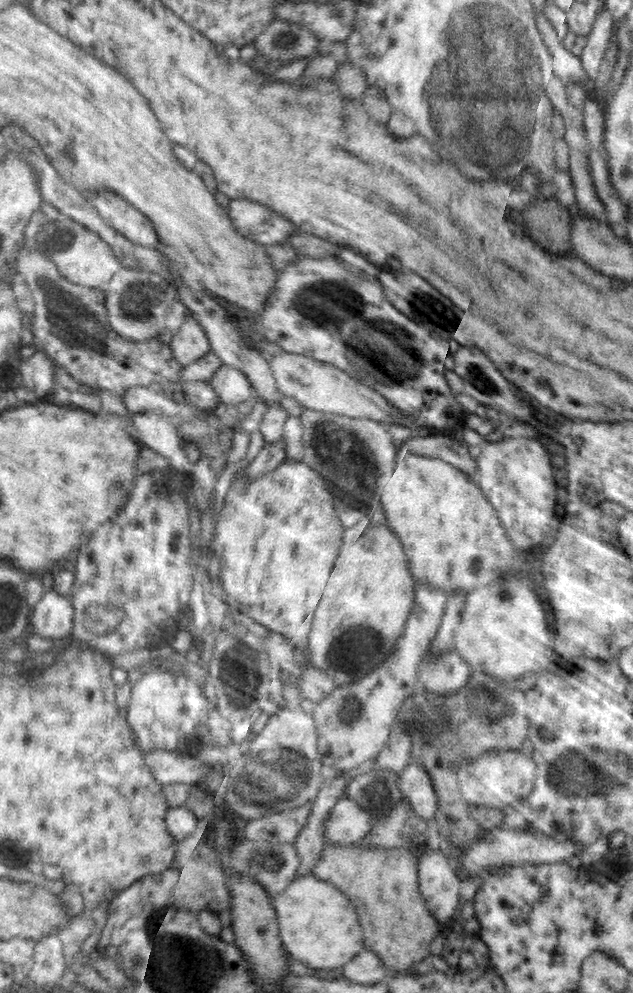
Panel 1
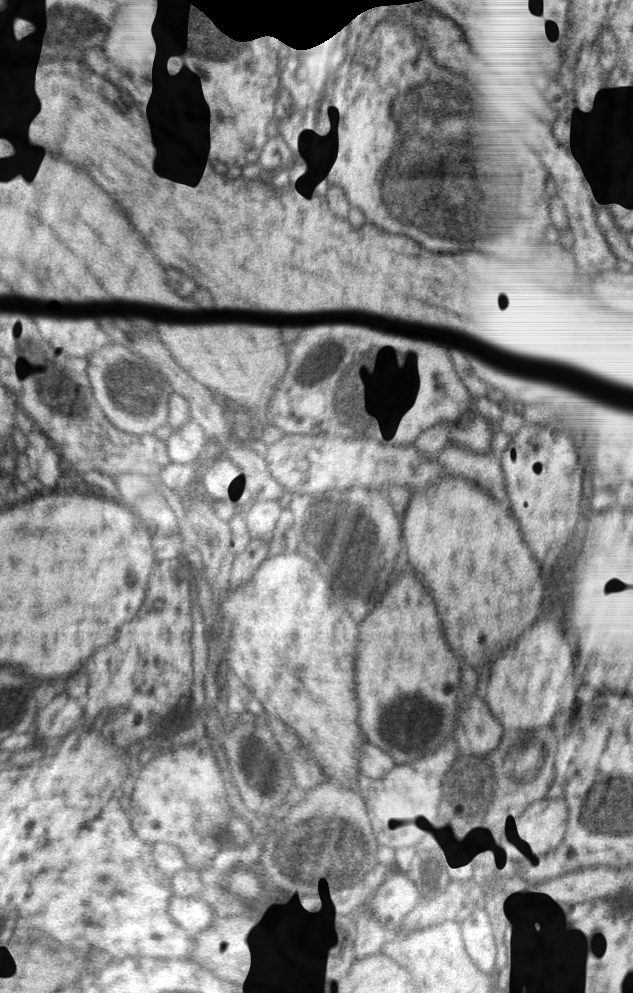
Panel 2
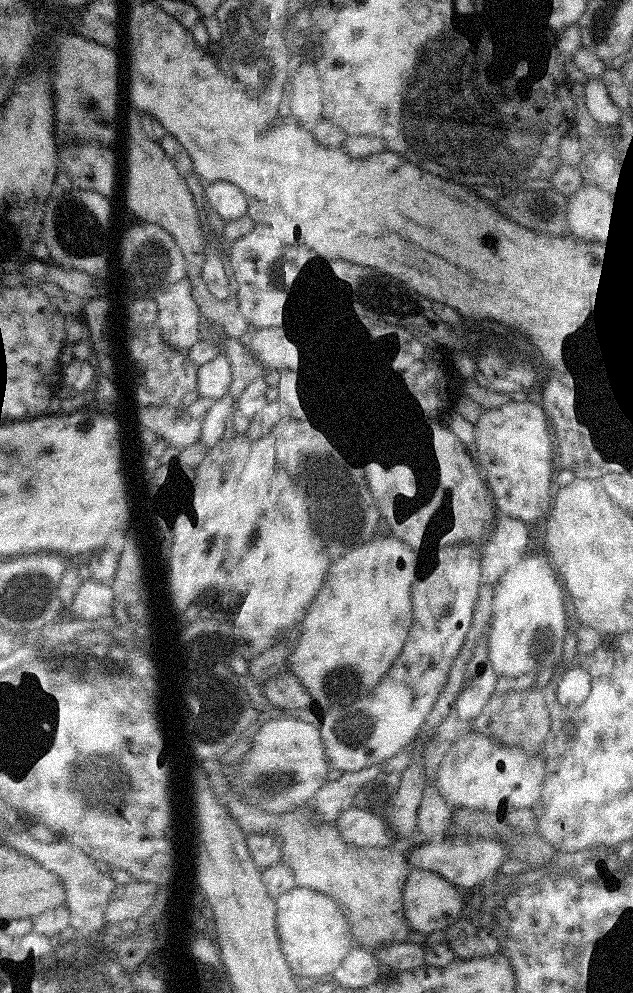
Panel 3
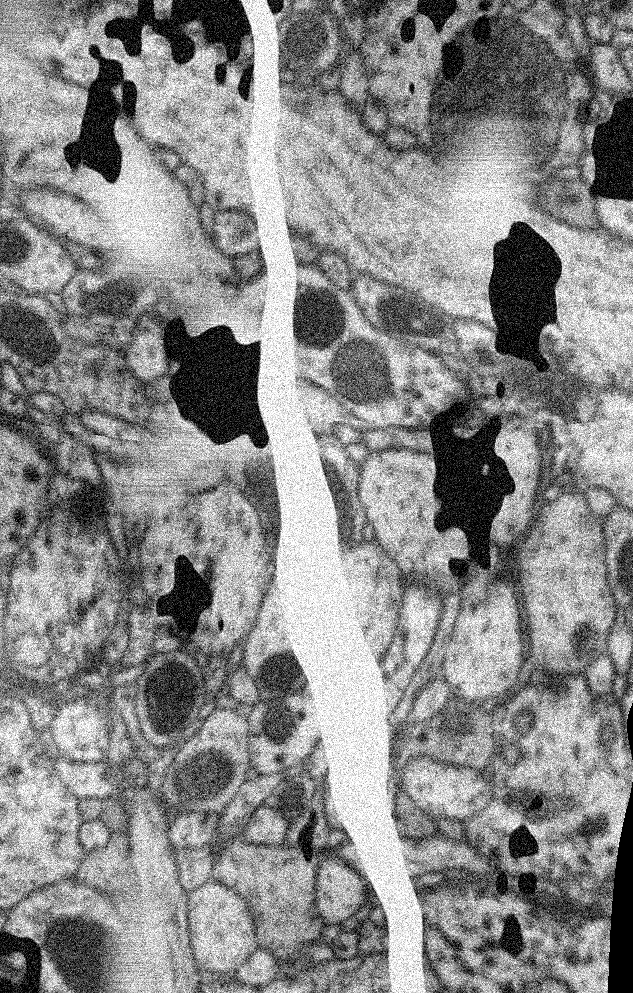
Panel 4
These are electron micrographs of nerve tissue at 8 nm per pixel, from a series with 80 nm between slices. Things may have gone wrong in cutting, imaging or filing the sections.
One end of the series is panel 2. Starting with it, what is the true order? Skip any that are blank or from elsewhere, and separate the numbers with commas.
2, 1, 4, 3

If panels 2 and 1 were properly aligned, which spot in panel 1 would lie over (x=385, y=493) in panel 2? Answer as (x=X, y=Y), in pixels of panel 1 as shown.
(x=385, y=437)

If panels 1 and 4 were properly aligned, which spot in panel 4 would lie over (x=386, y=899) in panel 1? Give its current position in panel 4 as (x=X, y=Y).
(x=281, y=905)

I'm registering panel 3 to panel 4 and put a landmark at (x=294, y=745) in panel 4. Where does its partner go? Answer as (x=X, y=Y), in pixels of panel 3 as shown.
(x=376, y=751)

